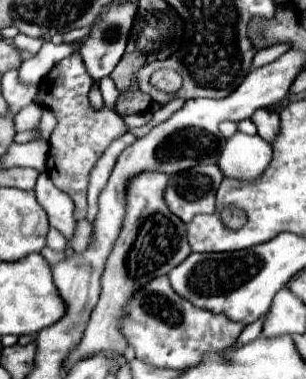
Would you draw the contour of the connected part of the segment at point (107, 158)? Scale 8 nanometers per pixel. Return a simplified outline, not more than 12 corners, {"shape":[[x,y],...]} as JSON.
{"shape":[[125,132],[113,140],[89,174],[87,220],[97,216],[97,198],[123,148],[135,142]]}

